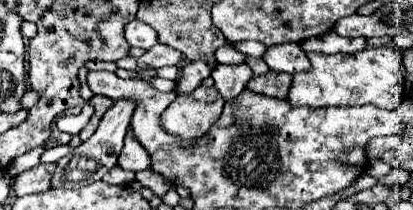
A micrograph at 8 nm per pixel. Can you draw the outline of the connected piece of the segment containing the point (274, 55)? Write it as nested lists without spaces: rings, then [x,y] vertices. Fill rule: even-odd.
[[[297,42],[267,46],[267,50],[263,54],[263,60],[275,72],[295,74],[295,72],[309,70],[309,58],[305,56],[301,44],[297,44]]]

